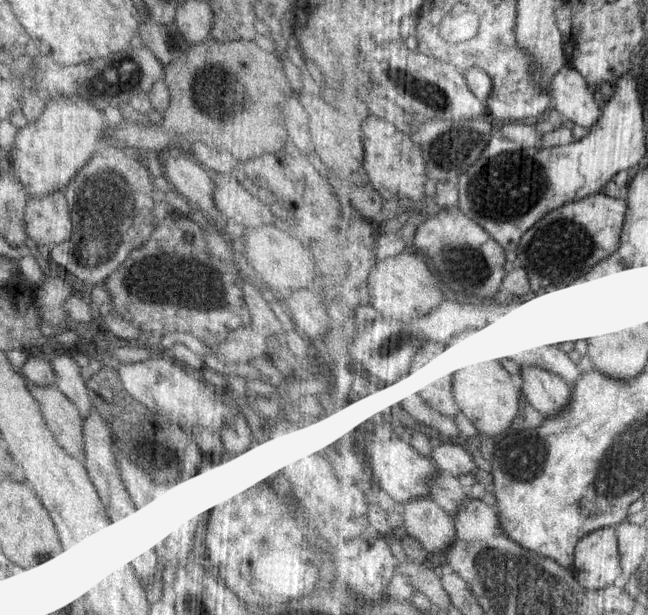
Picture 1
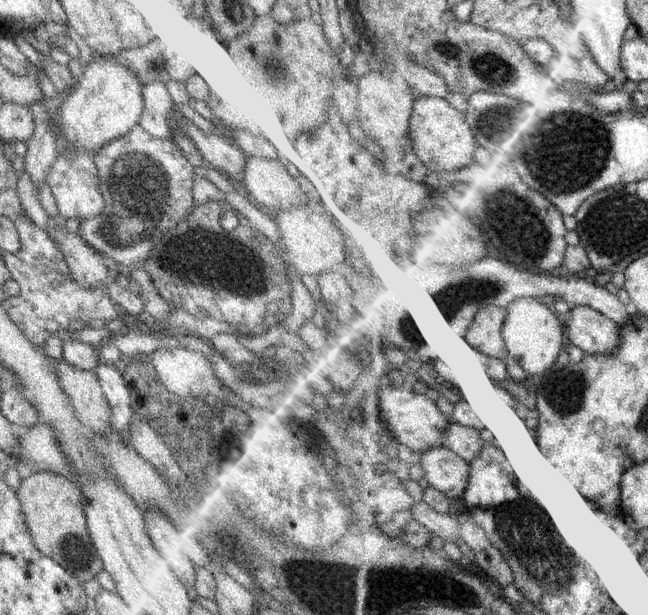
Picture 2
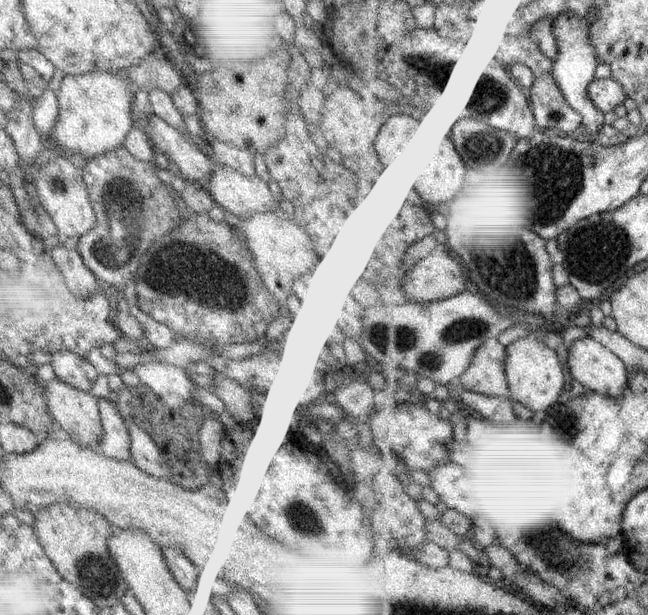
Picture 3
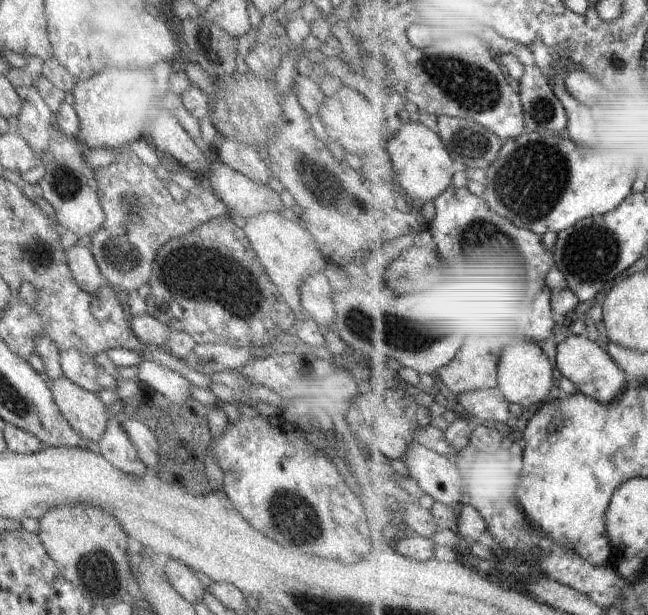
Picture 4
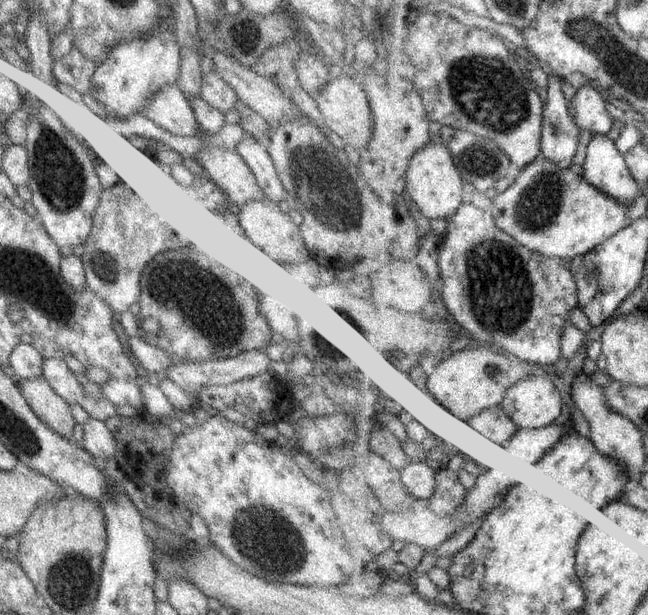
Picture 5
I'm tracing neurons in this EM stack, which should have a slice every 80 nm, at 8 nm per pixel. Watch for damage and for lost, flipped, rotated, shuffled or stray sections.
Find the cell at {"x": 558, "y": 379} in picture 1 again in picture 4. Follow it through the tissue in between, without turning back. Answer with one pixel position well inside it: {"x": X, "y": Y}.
{"x": 596, "y": 373}

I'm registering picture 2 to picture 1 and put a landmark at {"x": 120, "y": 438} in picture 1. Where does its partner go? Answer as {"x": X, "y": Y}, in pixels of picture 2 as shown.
{"x": 155, "y": 432}

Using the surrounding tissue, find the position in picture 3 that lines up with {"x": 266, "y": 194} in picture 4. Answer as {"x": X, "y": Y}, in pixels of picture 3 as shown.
{"x": 253, "y": 187}

